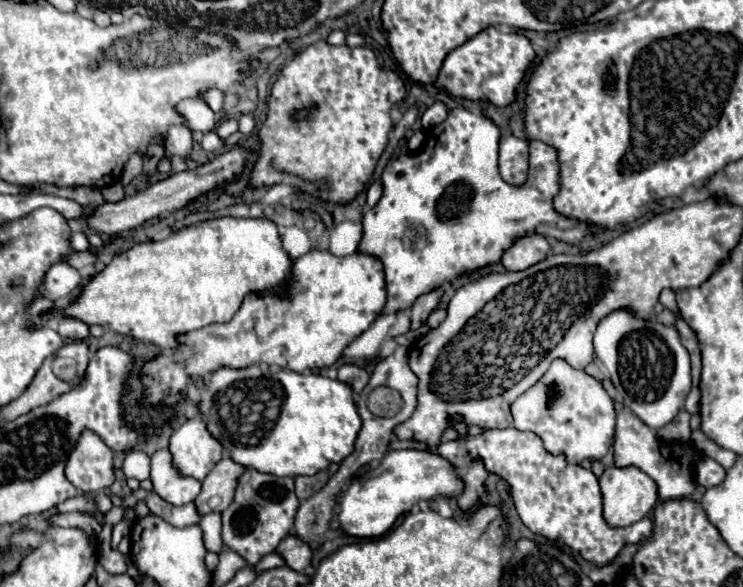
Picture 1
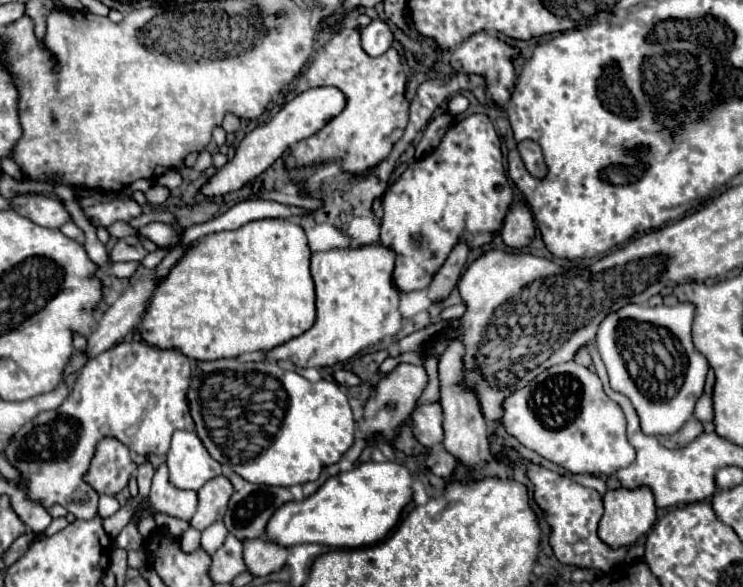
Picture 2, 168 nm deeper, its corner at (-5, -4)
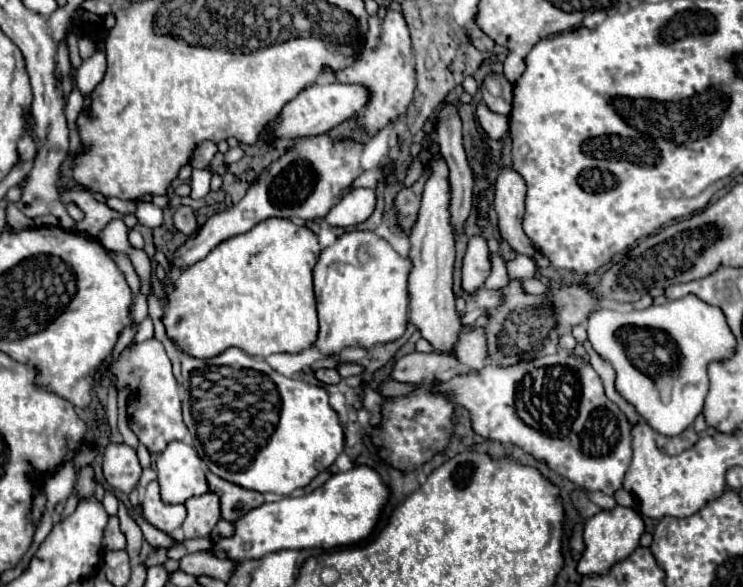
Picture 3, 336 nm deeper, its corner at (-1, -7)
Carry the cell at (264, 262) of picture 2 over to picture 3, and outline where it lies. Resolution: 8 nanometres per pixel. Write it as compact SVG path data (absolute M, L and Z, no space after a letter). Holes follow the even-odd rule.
M269 218L259 222L253 230L221 242L175 280L175 288L169 292L169 300L163 306L167 336L175 338L181 350L195 358L213 358L231 346L261 358L275 352L301 352L311 348L319 332L313 296L313 266L319 254L321 246L315 232L285 218Z

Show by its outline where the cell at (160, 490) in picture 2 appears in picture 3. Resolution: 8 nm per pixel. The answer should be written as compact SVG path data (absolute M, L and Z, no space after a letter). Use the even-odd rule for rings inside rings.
M151 482L145 488L145 496L141 500L141 514L157 530L161 530L165 534L171 534L183 524L185 506L183 504L175 504L175 506L163 504L161 496L159 496L159 484Z

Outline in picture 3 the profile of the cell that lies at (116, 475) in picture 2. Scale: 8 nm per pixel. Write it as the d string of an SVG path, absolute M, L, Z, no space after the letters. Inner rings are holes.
M111 442L105 448L103 476L113 490L129 494L141 478L141 464L139 464L135 448L127 444Z

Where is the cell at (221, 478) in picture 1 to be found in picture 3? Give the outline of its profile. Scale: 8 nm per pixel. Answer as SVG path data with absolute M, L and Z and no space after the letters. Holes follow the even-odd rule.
M207 492L201 496L193 496L185 502L185 508L187 508L187 518L181 528L187 540L205 538L215 532L215 524L221 518L219 502L215 494Z

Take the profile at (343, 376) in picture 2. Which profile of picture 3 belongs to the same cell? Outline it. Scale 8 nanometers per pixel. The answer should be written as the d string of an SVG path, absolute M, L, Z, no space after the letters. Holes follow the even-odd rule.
M321 368L321 370L315 370L315 378L323 384L337 384L341 380L341 376L337 374L337 370L331 370L331 368Z

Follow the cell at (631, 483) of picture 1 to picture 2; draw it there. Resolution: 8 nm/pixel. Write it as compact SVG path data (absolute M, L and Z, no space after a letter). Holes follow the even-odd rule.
M647 485L635 487L635 489L627 489L627 487L619 487L615 491L607 491L603 495L603 503L605 503L605 515L599 523L599 537L615 547L623 547L623 545L631 545L635 543L641 535L647 535L657 519L657 505L655 505L655 497L653 491Z

